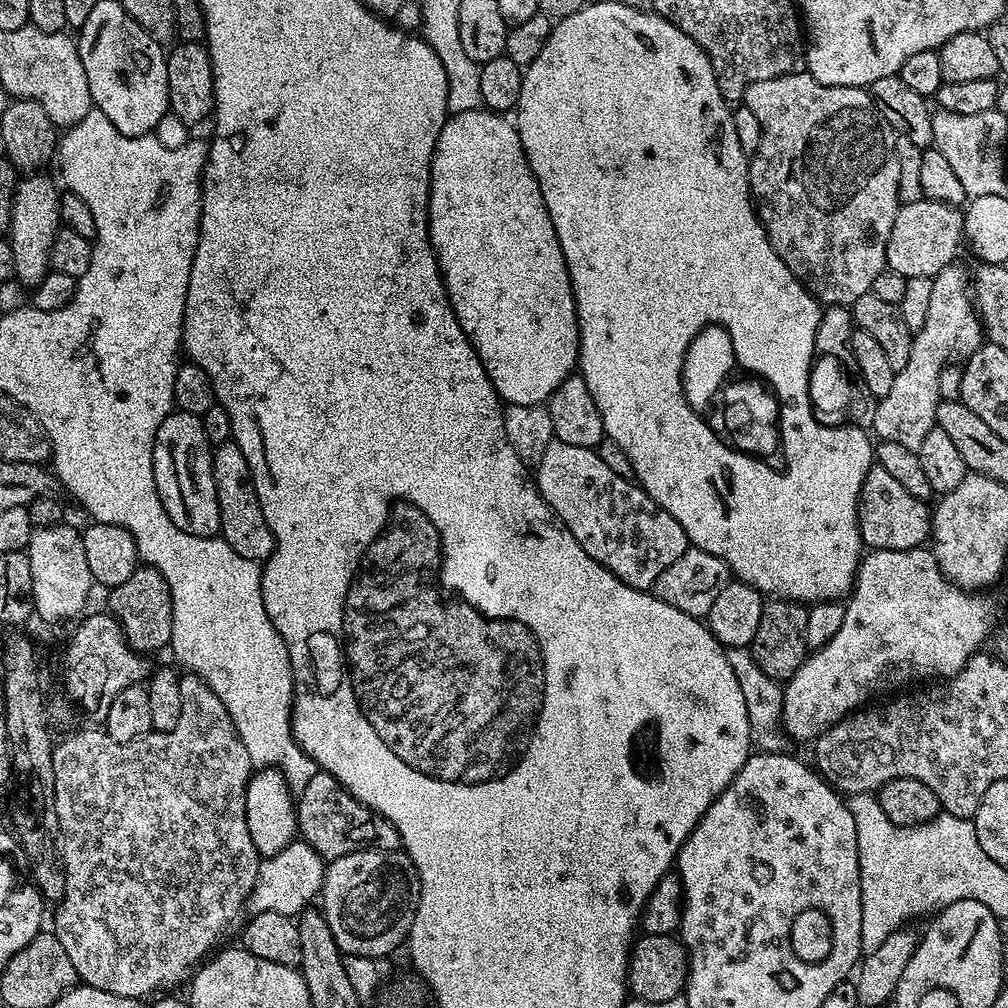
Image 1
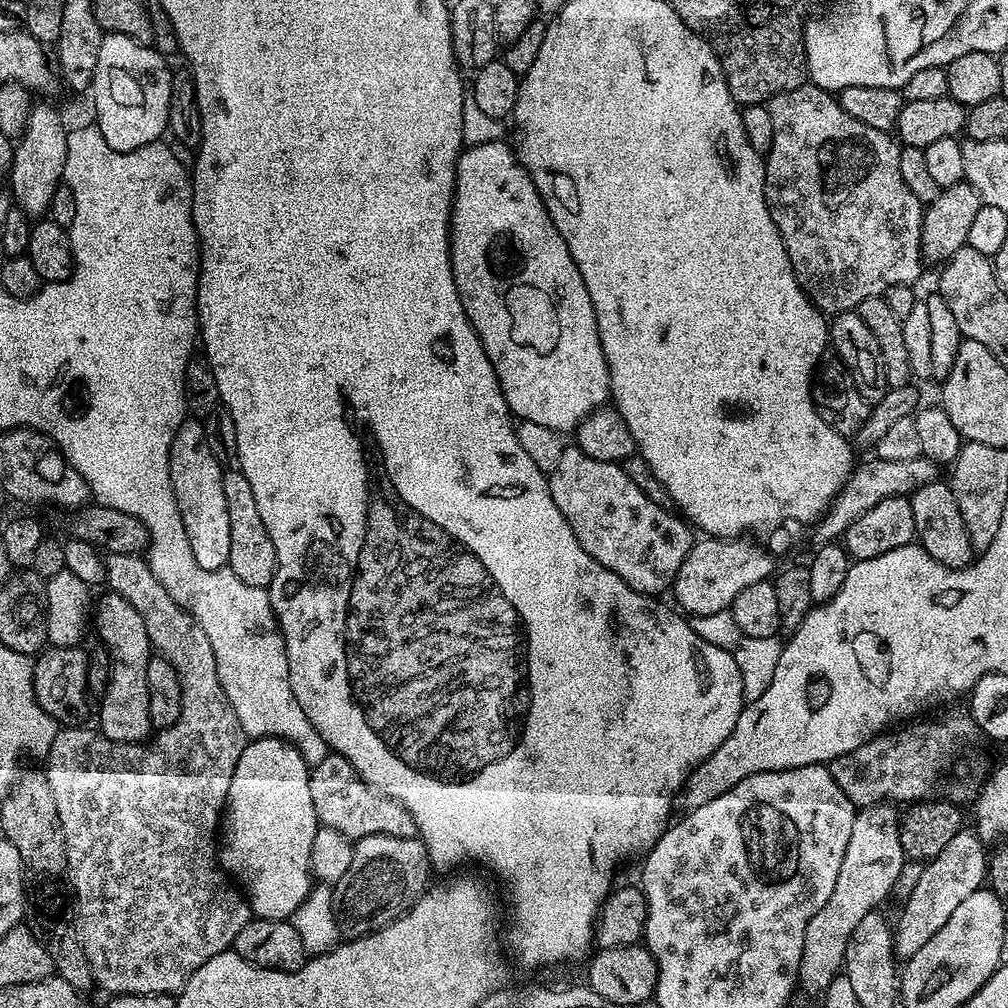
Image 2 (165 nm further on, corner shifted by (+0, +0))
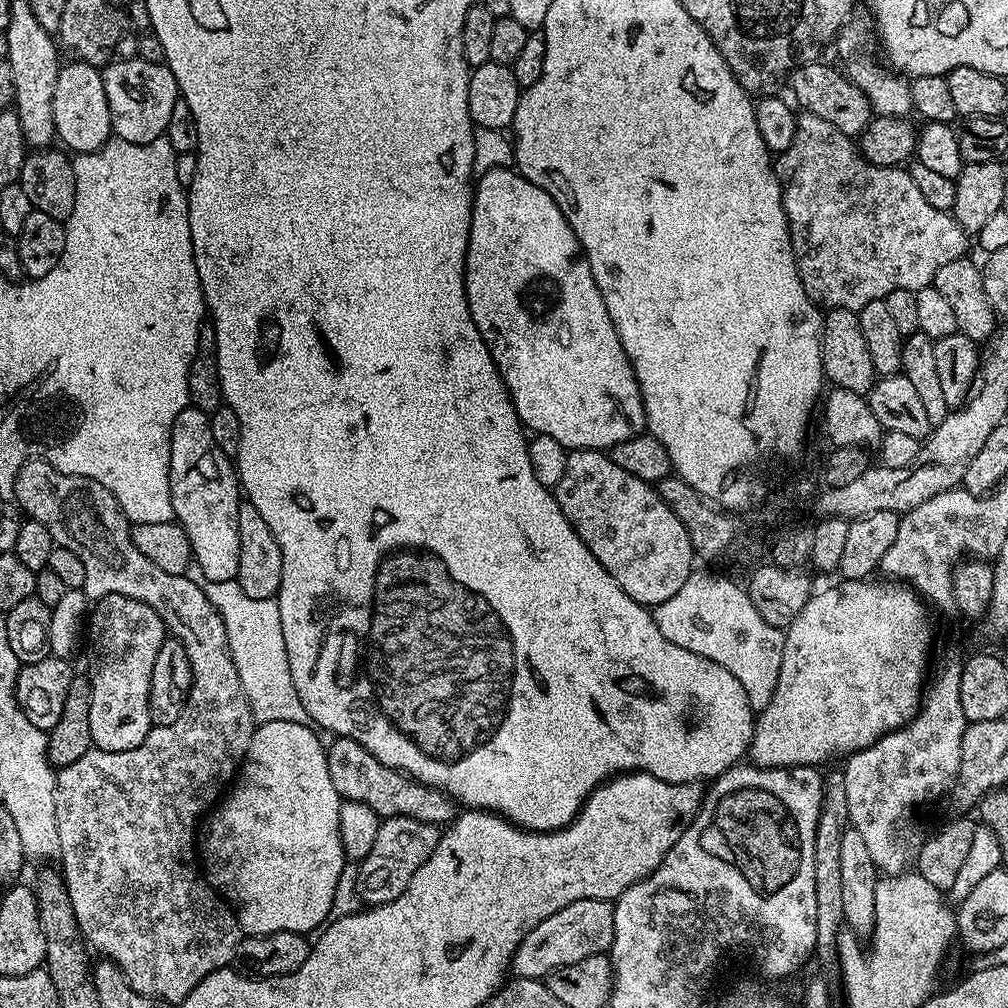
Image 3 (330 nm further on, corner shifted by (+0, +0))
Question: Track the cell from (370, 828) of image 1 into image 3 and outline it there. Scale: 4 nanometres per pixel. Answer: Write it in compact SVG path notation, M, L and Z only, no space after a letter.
M337 736L334 746L330 746L326 751L330 780L334 782L334 790L338 790L341 801L353 800L370 806L370 810L377 812L381 818L409 816L418 818L418 822L437 826L451 824L457 815L457 805L447 793L378 762L378 758L374 758L374 754L370 754L370 750L366 750L366 746L362 746L362 742L354 738Z

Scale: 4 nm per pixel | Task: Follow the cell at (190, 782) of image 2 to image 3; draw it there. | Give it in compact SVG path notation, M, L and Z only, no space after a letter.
M33 458L27 464L23 464L20 473L16 475L16 503L20 505L20 511L27 519L42 522L42 526L46 526L46 530L50 530L53 545L78 554L83 568L86 569L86 582L82 591L89 601L95 602L110 594L122 594L126 598L146 602L146 606L150 606L150 610L154 610L158 614L158 618L162 618L171 639L182 642L182 646L186 646L186 658L190 658L192 685L188 695L188 704L182 710L182 714L178 714L178 722L174 722L170 726L153 727L152 731L146 734L143 742L134 750L111 752L93 746L77 761L61 767L56 774L56 825L60 839L58 860L59 863L64 863L64 868L62 867L64 885L70 894L70 902L74 906L74 918L78 922L81 934L84 935L84 943L93 953L100 952L96 954L105 960L115 962L122 970L122 974L126 974L126 978L130 982L130 986L134 986L134 990L147 996L156 996L160 1000L167 1000L169 1005L176 1006L188 997L190 990L194 990L194 986L198 986L198 982L202 982L202 978L206 978L206 974L219 968L229 967L238 956L242 939L240 923L236 921L236 913L228 901L204 879L201 869L198 867L196 845L198 836L192 831L195 830L196 823L198 823L198 828L205 813L225 795L226 789L233 783L240 765L244 762L244 755L250 746L250 738L254 734L258 722L252 717L246 690L242 690L242 678L238 678L238 666L234 662L232 651L228 648L228 635L224 619L214 610L210 598L206 598L201 585L189 580L187 575L166 574L166 570L162 570L157 564L150 562L150 558L146 558L146 554L142 554L142 550L138 550L138 546L134 546L130 521L126 518L118 498L114 498L114 494L110 494L110 490L106 490L106 486L102 486L96 480L91 480L89 476L75 476L69 472L60 472L47 460Z

